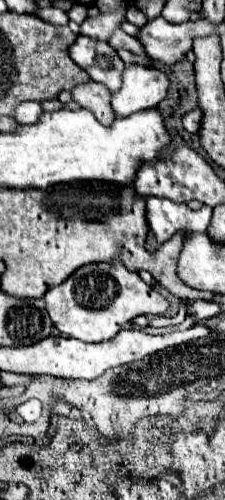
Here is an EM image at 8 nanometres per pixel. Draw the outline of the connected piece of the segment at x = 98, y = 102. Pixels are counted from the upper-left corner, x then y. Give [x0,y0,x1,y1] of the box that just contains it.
[72,82,114,126]

